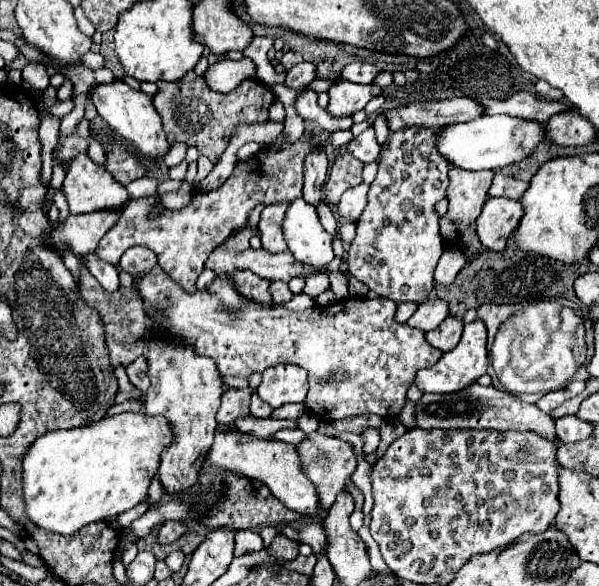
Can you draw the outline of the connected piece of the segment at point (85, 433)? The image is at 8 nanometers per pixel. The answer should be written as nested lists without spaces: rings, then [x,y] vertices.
[[[124,412],[106,416],[96,426],[82,426],[74,430],[58,430],[38,438],[24,458],[24,500],[28,518],[44,530],[56,534],[74,534],[90,522],[118,516],[134,508],[148,496],[148,486],[158,476],[160,454],[174,438],[172,426],[162,416],[146,416],[142,412]]]

